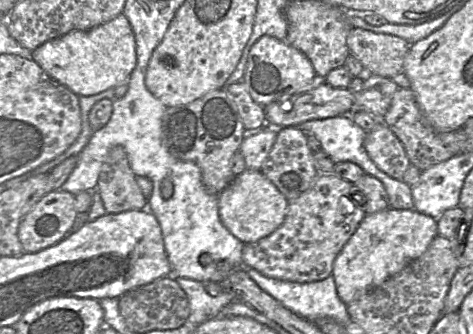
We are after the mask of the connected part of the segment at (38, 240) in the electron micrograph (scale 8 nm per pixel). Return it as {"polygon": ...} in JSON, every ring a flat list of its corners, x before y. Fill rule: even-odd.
{"polygon":[[61,189,42,197,23,217,18,238,25,253,36,253,63,240,78,216,75,196]]}

